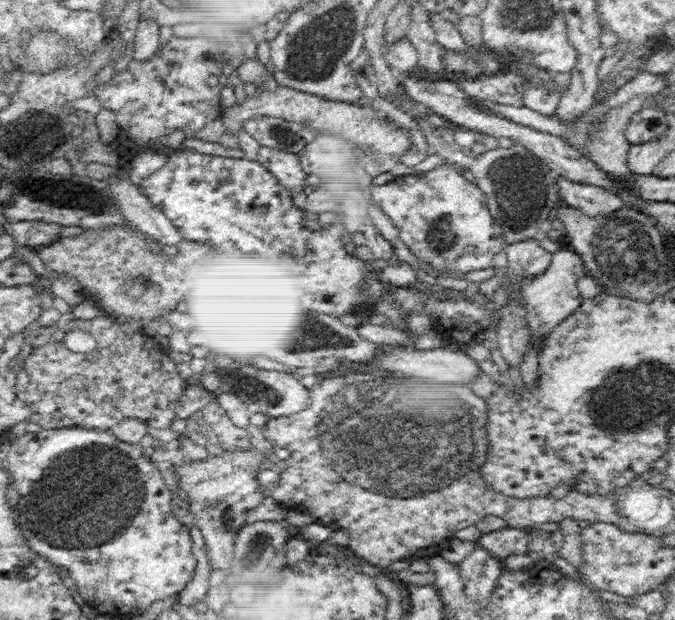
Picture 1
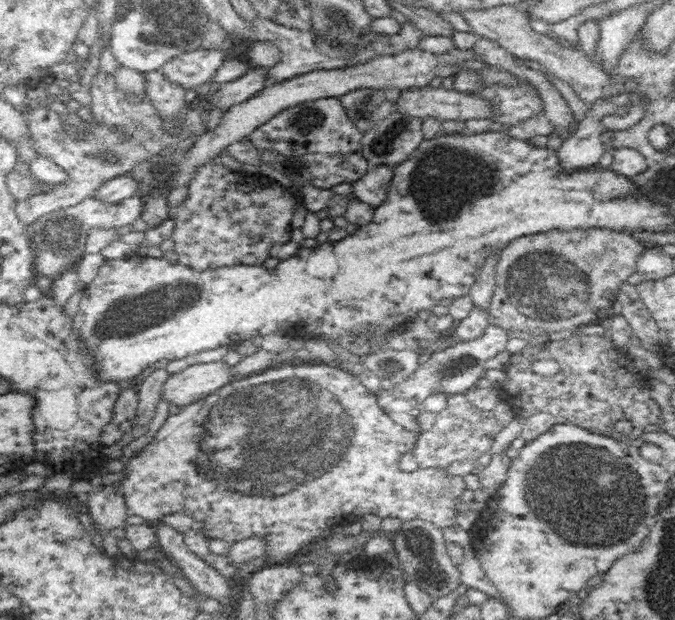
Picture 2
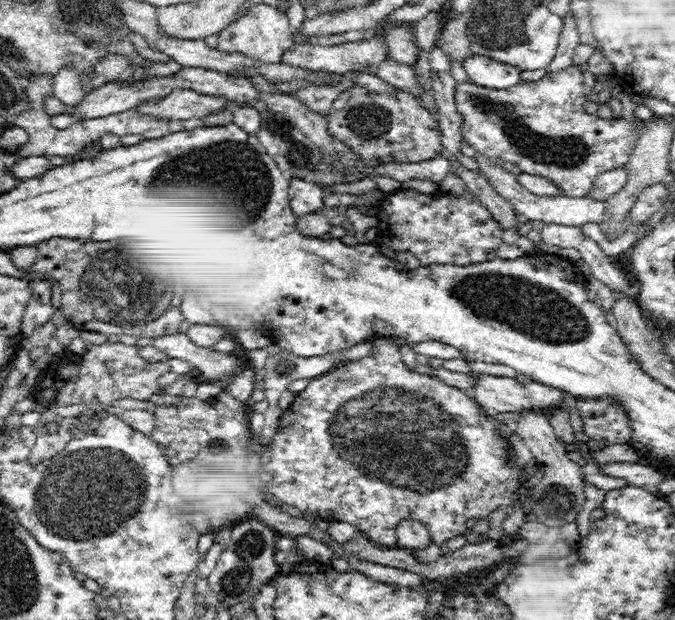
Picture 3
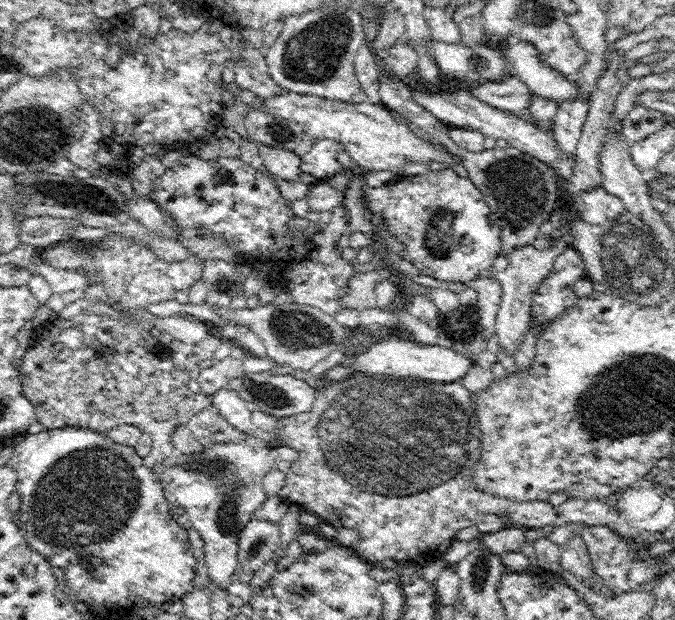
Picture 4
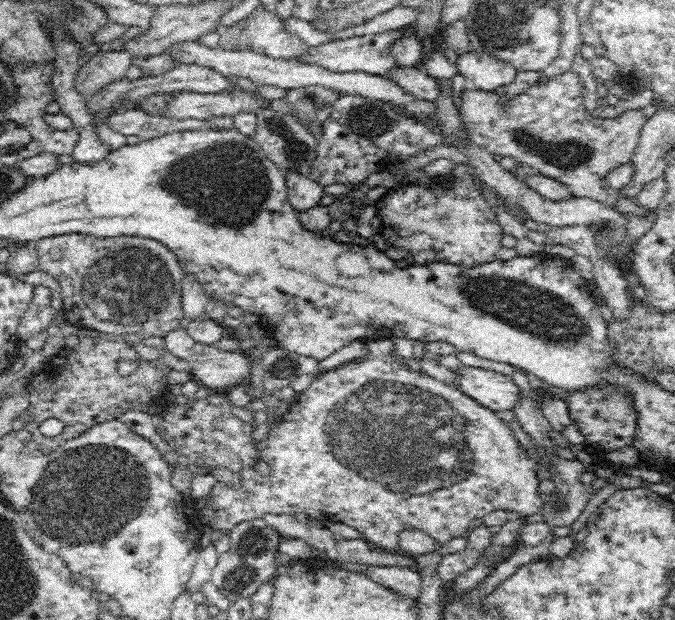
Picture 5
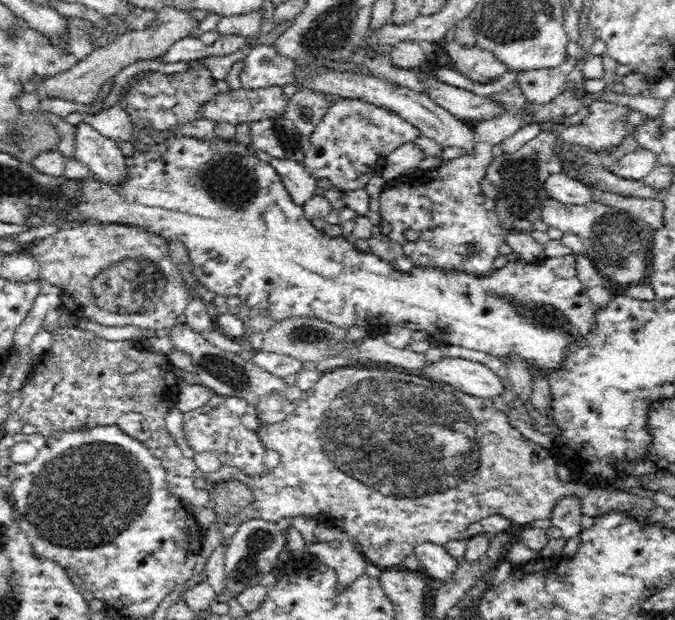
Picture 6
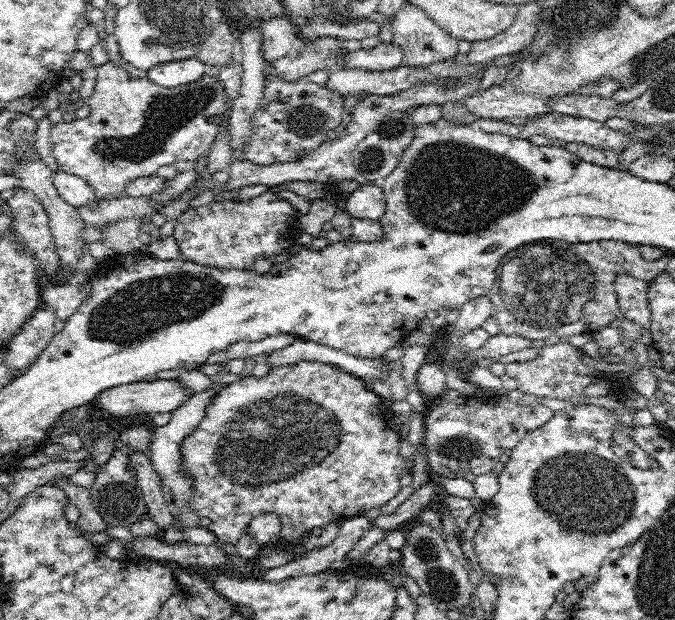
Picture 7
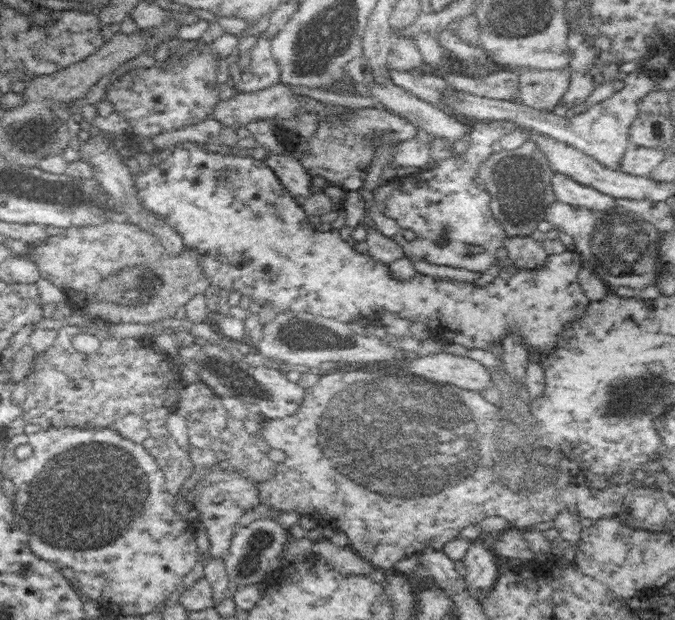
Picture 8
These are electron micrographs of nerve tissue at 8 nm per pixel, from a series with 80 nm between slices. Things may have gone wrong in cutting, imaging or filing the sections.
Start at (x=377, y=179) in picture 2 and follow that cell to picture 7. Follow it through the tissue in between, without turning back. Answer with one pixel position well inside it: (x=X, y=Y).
(x=368, y=203)

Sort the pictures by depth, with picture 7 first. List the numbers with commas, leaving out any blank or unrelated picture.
7, 3, 5, 2, 6, 8, 1, 4

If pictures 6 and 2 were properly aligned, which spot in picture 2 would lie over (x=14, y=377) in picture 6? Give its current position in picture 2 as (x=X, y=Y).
(x=660, y=377)

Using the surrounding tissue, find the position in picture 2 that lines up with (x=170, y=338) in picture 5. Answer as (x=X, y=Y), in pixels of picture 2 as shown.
(x=504, y=338)

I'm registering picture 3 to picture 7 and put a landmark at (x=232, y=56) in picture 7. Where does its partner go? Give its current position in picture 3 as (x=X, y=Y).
(x=442, y=56)

